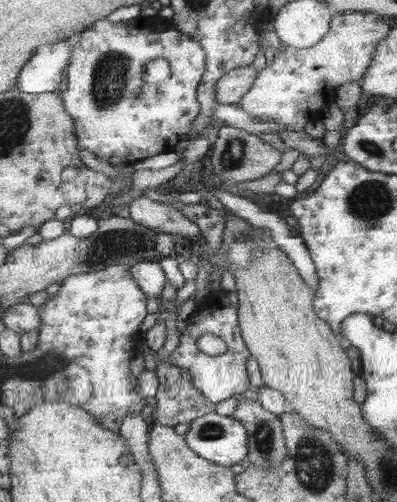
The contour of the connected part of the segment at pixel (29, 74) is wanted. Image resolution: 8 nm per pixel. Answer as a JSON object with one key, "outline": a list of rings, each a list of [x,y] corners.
{"outline":[[[70,39],[38,47],[33,59],[23,67],[19,89],[31,94],[57,91],[61,79],[67,76],[75,41],[76,39]]]}

